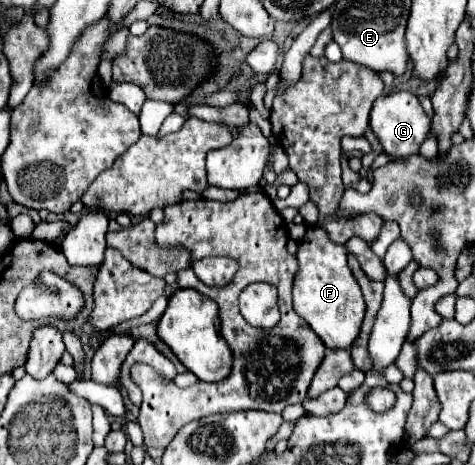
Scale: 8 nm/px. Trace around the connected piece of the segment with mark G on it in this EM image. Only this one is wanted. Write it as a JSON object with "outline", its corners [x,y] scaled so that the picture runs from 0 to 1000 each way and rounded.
{"outline":[[[855,196],[821,200],[787,217],[787,230],[779,239],[779,277],[792,286],[804,312],[804,325],[817,338],[825,338],[825,346],[838,346],[838,342],[855,342],[884,329],[884,312],[905,286],[905,256],[893,243],[876,204],[855,200]]]}

